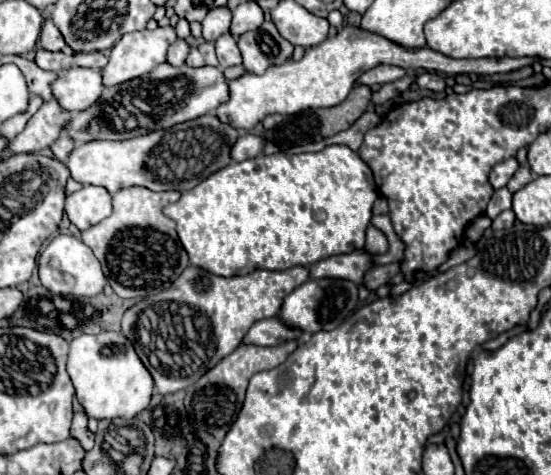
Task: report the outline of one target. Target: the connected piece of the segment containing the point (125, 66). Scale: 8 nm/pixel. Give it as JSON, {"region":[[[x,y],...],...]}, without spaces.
{"region":[[[165,26],[165,28],[157,28],[157,30],[139,30],[139,32],[131,32],[121,36],[115,46],[111,48],[109,54],[109,62],[107,66],[101,70],[103,74],[103,86],[115,86],[121,82],[127,82],[131,78],[139,78],[143,74],[149,74],[155,66],[159,66],[161,62],[167,60],[167,48],[177,40],[175,28],[173,26]]]}

